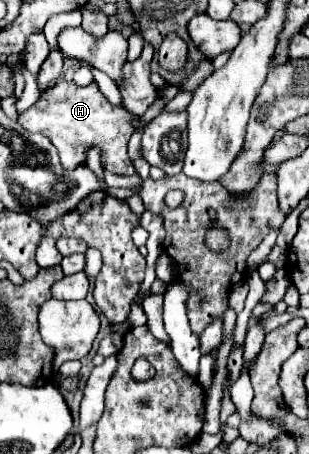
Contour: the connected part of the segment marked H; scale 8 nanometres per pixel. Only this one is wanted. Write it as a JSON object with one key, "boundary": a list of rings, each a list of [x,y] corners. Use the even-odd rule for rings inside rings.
{"boundary":[[[61,81],[61,85],[47,87],[37,103],[23,111],[17,119],[23,129],[45,135],[59,151],[59,159],[65,169],[77,167],[85,159],[89,145],[99,145],[107,171],[115,175],[135,175],[135,167],[127,157],[127,139],[133,133],[131,113],[123,107],[115,107],[99,91],[97,83],[79,87],[73,81]]]}

